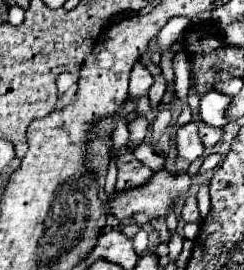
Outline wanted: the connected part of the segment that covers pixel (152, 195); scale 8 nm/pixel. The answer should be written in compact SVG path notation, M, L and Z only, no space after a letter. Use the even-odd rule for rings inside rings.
M163 168L163 170L155 172L155 176L153 176L145 186L135 188L135 190L129 190L129 192L117 192L115 196L111 196L111 198L109 198L109 206L111 206L111 212L113 212L119 220L125 220L125 218L129 218L129 216L135 214L135 212L147 214L149 224L159 232L161 242L169 242L171 234L169 234L167 224L165 224L165 216L167 216L167 212L171 210L171 202L177 202L179 196L183 196L189 188L191 188L191 174L189 174L189 172L185 172L185 174L175 174L175 176L173 176L171 172L167 172L167 170Z

